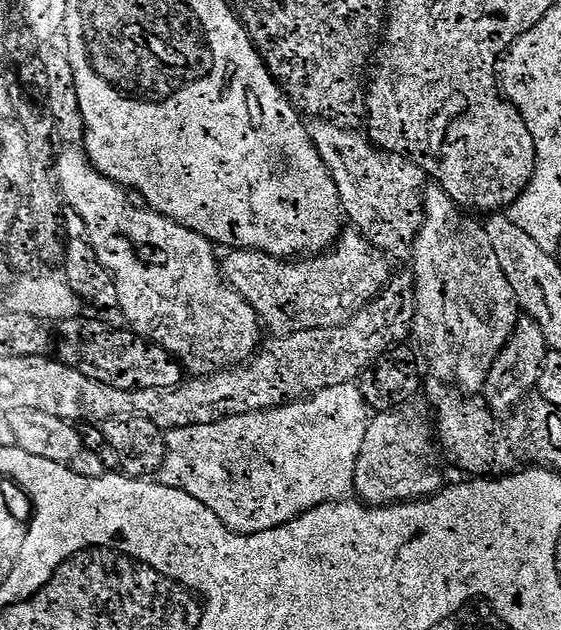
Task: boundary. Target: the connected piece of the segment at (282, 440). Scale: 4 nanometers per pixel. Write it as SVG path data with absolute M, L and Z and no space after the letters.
M348 382L346 384L338 384L329 389L318 390L318 392L314 393L310 402L279 405L276 409L266 409L262 413L234 415L209 425L170 429L164 433L164 461L158 470L158 480L161 485L186 491L186 495L194 495L194 499L198 499L198 503L206 503L206 507L210 507L210 511L214 511L214 515L218 515L218 519L222 519L222 523L226 528L234 530L235 533L270 531L274 527L290 523L296 517L301 517L306 511L310 511L319 505L324 505L328 501L345 500L353 492L355 467L358 463L363 440L366 438L369 420L370 406L366 403L359 384Z

